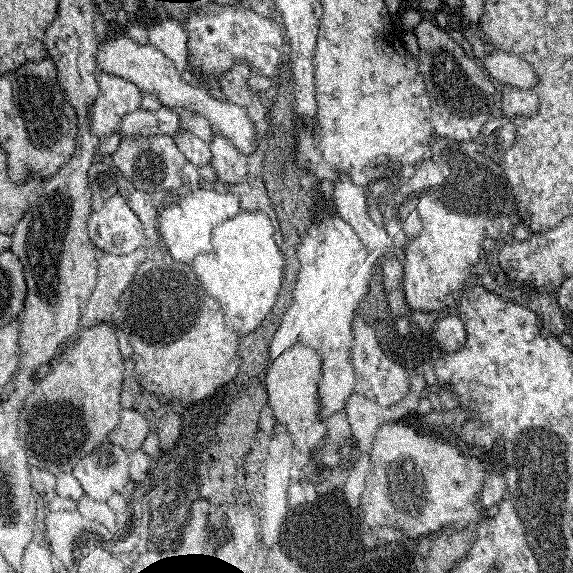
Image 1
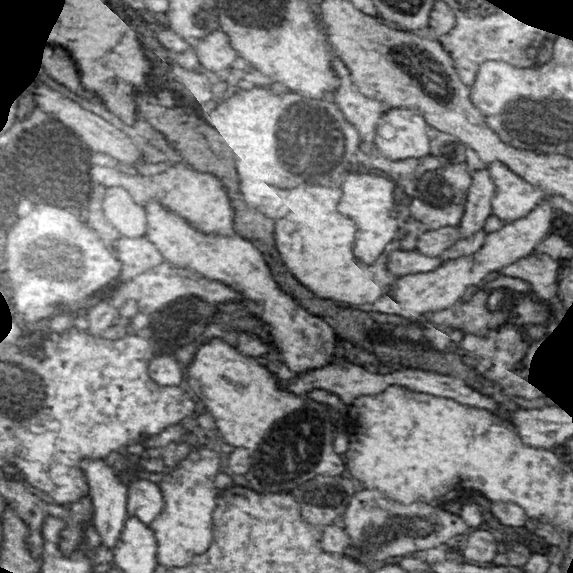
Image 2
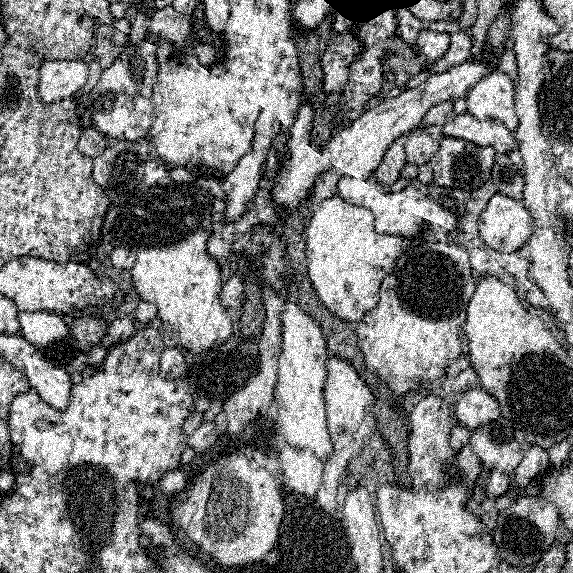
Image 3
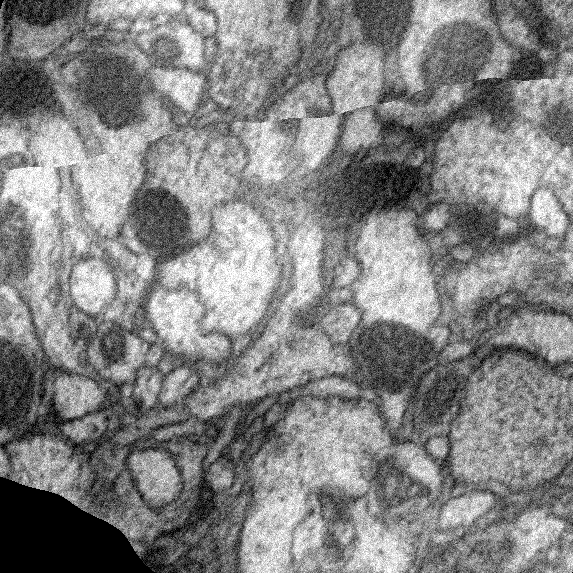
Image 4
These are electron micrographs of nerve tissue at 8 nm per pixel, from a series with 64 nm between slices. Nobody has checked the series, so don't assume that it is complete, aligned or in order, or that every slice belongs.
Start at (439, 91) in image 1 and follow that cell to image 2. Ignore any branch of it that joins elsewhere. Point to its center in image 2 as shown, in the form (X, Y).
(376, 524)

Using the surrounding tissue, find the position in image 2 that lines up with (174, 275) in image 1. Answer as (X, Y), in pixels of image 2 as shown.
(330, 164)

